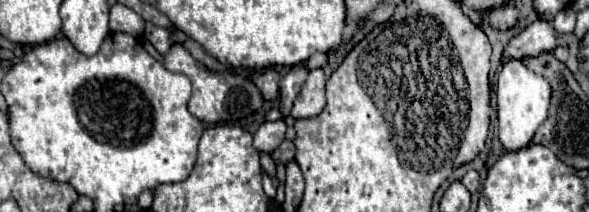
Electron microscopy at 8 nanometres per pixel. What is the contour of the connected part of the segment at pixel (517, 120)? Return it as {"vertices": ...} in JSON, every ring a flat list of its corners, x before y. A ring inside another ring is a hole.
{"vertices":[[513,59,503,65,497,81,497,129,499,141,507,151,519,151,529,145,533,133,547,117,549,97,549,83,541,75,529,71,521,61]]}

